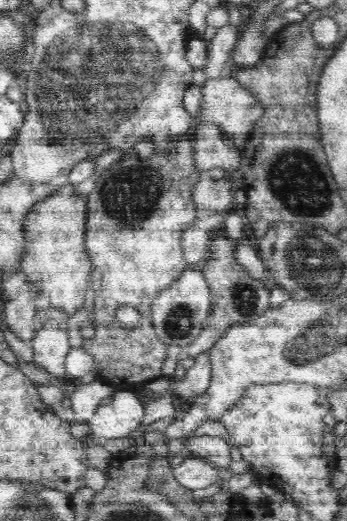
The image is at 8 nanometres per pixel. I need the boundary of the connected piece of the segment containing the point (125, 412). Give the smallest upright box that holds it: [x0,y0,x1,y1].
[85,390,148,440]

